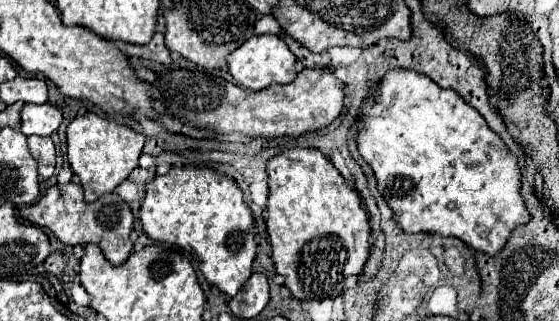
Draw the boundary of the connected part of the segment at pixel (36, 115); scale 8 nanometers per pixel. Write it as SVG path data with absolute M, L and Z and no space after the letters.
M49 102L41 106L25 104L21 110L21 132L25 136L31 136L31 134L51 136L53 132L57 132L61 120L63 120L61 110Z

